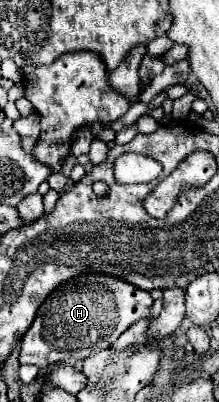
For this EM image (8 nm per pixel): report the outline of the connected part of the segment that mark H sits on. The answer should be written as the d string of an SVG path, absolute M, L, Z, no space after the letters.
M82 275L68 285L56 289L44 305L40 305L34 323L22 339L20 347L20 365L32 363L40 369L50 363L68 361L68 359L84 359L102 349L108 349L116 343L116 339L138 319L150 315L154 299L148 291L136 289L126 281L108 275Z

